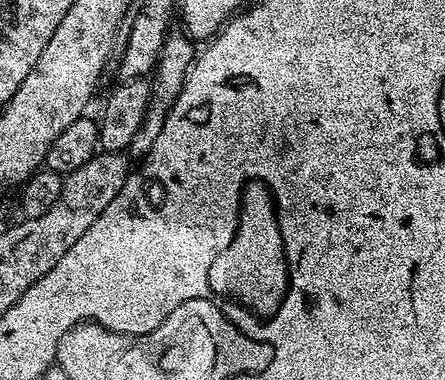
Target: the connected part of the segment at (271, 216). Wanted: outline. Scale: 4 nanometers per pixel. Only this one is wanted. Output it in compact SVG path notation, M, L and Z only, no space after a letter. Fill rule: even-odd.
M246 181L241 190L241 214L237 220L237 230L227 243L211 259L209 272L210 290L218 298L230 297L245 309L265 317L276 314L283 303L290 283L289 265L285 261L285 244L277 222L277 207L270 186L264 181Z

